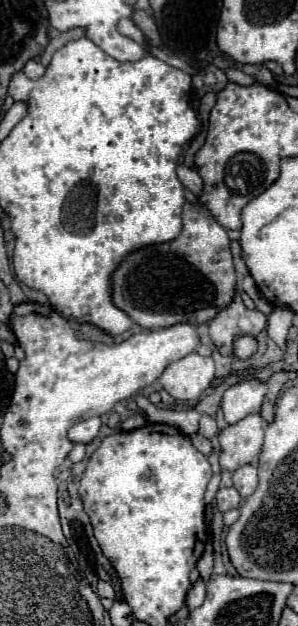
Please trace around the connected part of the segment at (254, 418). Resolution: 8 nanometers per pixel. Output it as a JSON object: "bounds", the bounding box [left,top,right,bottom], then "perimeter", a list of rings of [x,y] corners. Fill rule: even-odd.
{"bounds":[219,415,263,471],"perimeter":[[[249,415],[245,419],[241,419],[239,423],[223,429],[219,433],[219,445],[221,445],[219,465],[223,471],[235,471],[241,465],[253,463],[261,451],[261,445],[263,445],[263,419],[261,419],[261,415]]]}

